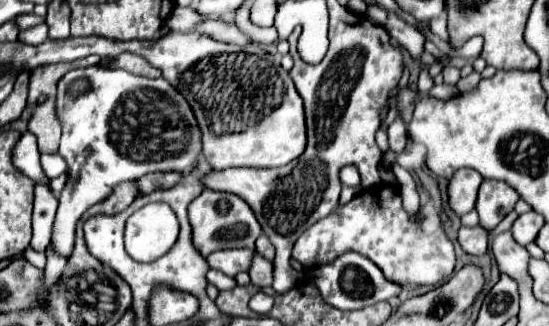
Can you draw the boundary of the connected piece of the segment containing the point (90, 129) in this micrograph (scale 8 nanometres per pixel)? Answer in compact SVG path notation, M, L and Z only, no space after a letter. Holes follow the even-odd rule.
M103 58L95 66L71 70L57 84L55 114L63 128L57 154L67 162L67 184L59 198L59 210L53 226L51 244L55 252L59 252L65 258L71 256L75 224L81 218L81 214L95 202L107 198L113 186L125 180L139 180L143 174L157 170L179 170L181 174L189 174L193 170L195 160L201 156L199 126L195 122L195 116L191 114L191 108L187 106L187 100L165 78L151 80L145 76L135 76L127 70L111 68L111 62L113 58ZM76 79L89 80L91 92L85 92L75 98L67 96L69 85Z

